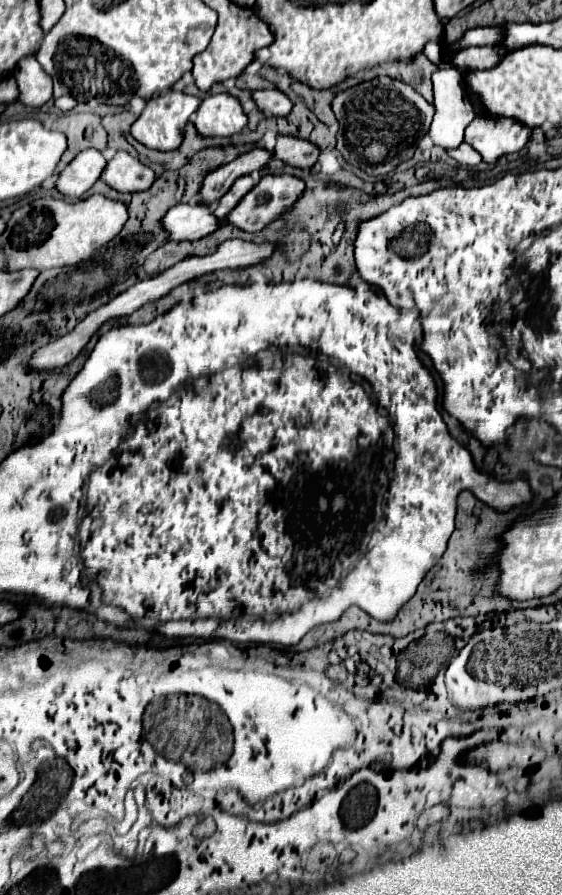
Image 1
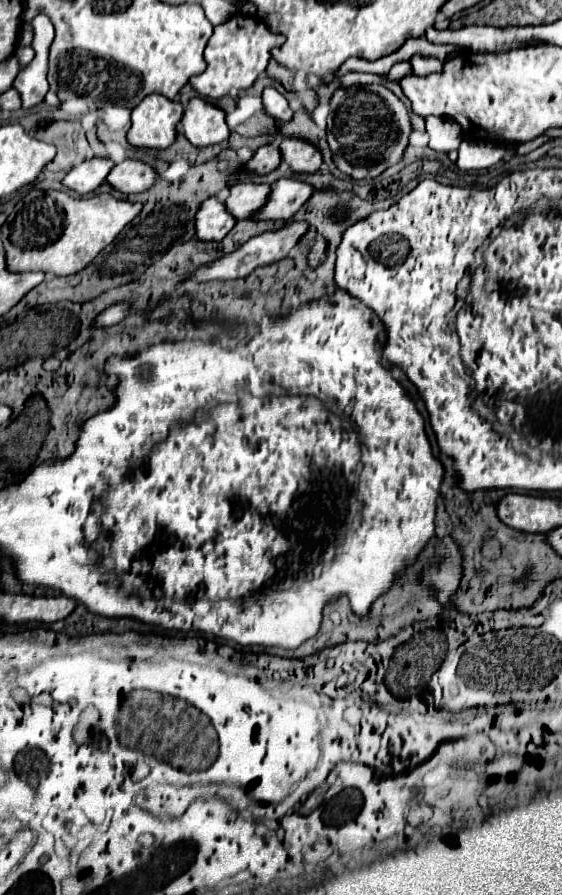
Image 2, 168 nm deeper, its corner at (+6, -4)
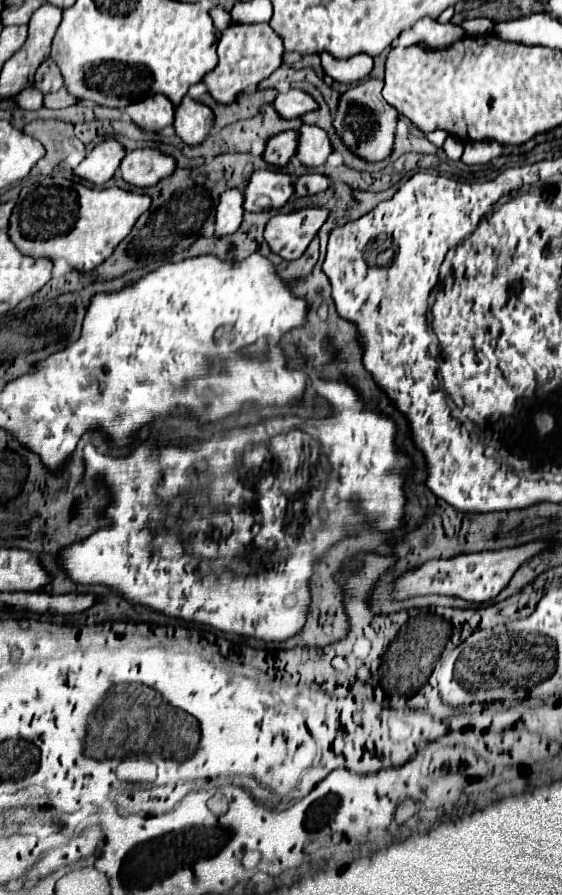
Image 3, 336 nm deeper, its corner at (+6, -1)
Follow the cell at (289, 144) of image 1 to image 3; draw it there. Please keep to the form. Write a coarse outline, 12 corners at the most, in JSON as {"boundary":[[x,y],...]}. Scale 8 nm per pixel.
{"boundary":[[315,125],[299,129],[297,157],[307,167],[327,161],[333,147]]}

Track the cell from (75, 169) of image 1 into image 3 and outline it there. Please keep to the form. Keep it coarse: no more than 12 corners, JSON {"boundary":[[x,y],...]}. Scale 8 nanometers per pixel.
{"boundary":[[109,137],[77,165],[75,175],[103,185],[115,175],[125,147]]}

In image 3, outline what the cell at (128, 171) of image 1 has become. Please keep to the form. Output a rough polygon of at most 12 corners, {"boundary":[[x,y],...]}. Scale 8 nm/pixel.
{"boundary":[[135,149],[121,161],[129,185],[151,187],[175,171],[175,157]]}

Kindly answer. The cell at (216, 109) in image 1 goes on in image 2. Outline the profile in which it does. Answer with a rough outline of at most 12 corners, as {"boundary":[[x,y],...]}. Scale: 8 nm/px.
{"boundary":[[191,98],[183,134],[193,146],[229,138],[225,112]]}

